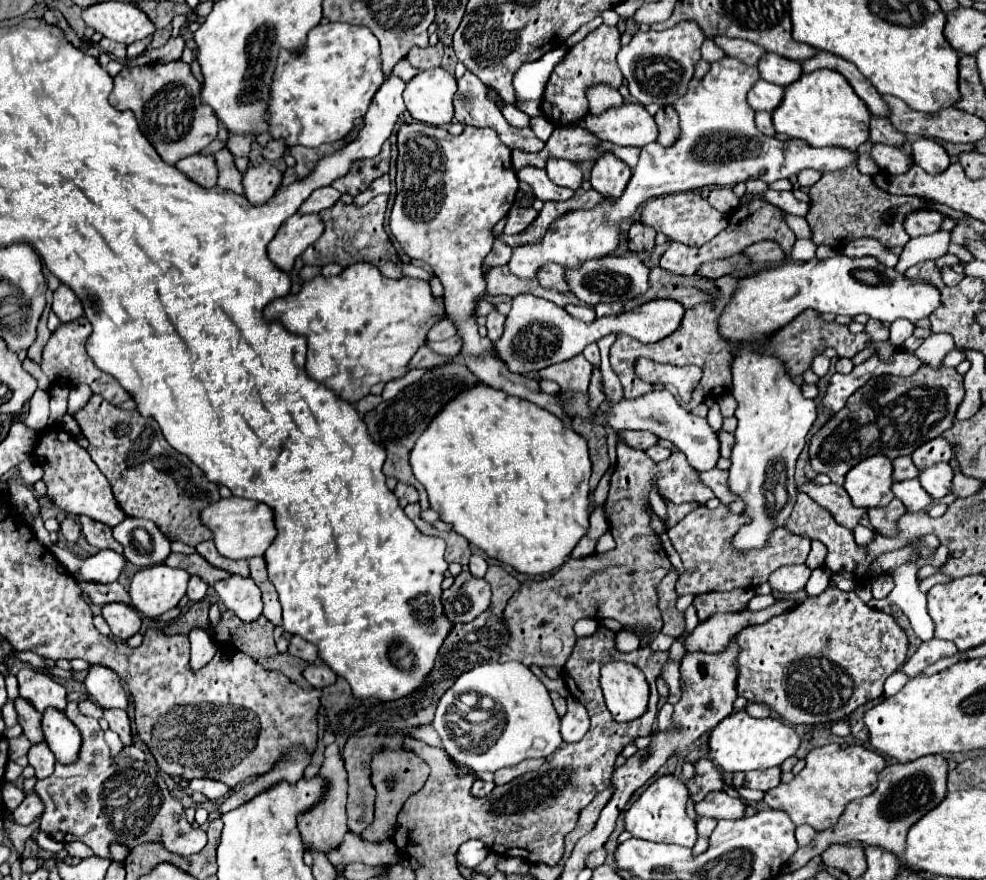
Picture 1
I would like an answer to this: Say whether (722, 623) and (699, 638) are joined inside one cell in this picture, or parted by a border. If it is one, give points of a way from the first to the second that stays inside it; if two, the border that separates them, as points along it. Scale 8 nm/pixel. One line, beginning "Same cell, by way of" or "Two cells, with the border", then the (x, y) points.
Same cell, by way of (703, 632)

